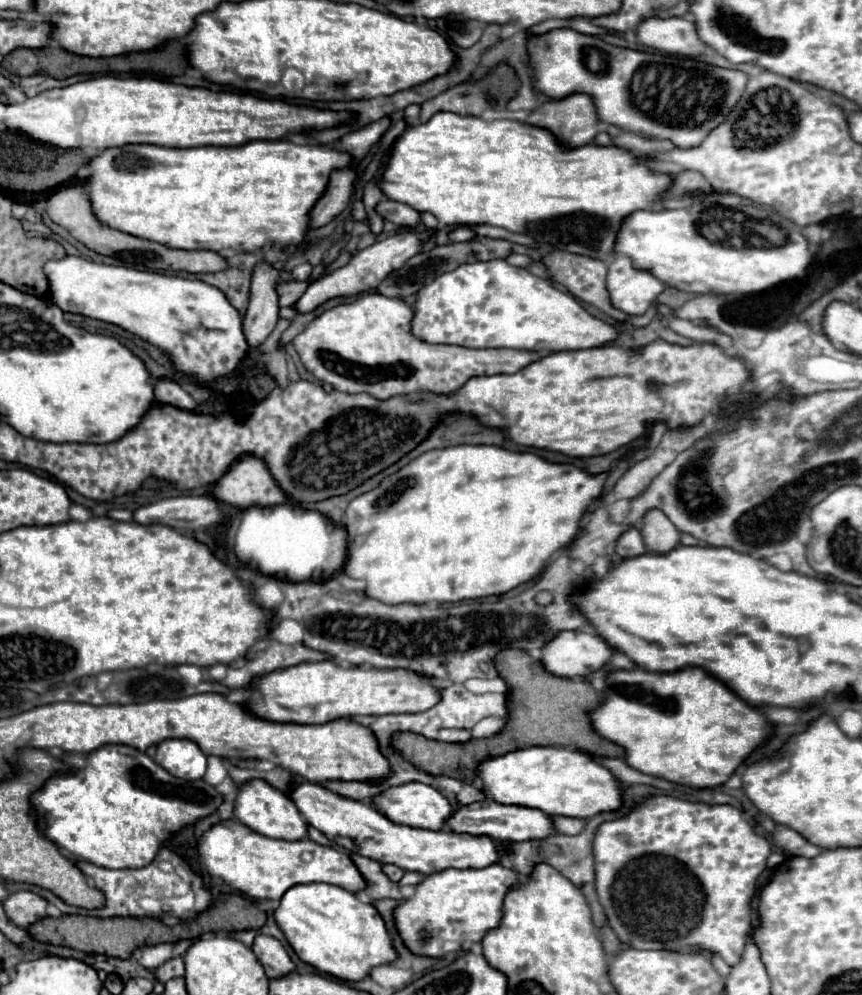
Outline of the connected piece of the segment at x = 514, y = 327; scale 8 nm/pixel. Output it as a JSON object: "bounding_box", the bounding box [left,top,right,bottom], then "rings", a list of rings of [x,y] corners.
{"bounding_box":[411,260,619,356],"rings":[[[489,260],[459,266],[453,272],[437,276],[429,286],[419,290],[417,302],[413,304],[415,318],[411,332],[431,344],[457,344],[465,348],[515,348],[531,350],[541,356],[561,350],[583,350],[603,346],[619,336],[615,324],[589,314],[577,298],[569,292],[561,292],[543,278],[533,276],[527,268],[511,266],[505,260]]]}

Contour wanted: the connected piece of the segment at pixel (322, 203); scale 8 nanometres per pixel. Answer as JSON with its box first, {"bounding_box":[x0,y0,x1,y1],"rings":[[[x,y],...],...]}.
{"bounding_box":[311,170,355,228],"rings":[[[339,170],[331,174],[329,188],[321,196],[321,200],[311,210],[311,228],[319,228],[327,222],[331,222],[349,202],[351,196],[351,184],[355,178],[355,170]]]}

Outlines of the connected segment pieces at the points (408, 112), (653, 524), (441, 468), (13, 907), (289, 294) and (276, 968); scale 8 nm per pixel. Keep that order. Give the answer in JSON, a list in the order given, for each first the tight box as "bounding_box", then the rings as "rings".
[{"bounding_box":[404,104,420,128],"rings":[[[417,104],[409,105],[404,110],[405,128],[413,128],[419,120],[420,106]]]},{"bounding_box":[641,510,679,554],"rings":[[[649,510],[641,522],[641,536],[649,554],[667,554],[679,546],[679,530],[661,510]]]},{"bounding_box":[345,444,609,604],"rings":[[[459,444],[459,446],[447,446],[447,448],[437,448],[423,452],[419,458],[411,460],[407,466],[397,470],[395,474],[387,476],[381,480],[377,488],[371,492],[365,492],[357,498],[353,498],[347,506],[347,522],[345,530],[349,532],[349,558],[345,562],[345,574],[353,578],[361,578],[367,582],[365,594],[371,598],[377,598],[385,604],[401,604],[401,602],[413,602],[413,604],[425,604],[425,602],[461,602],[461,600],[477,600],[477,598],[487,598],[487,596],[501,596],[529,580],[541,574],[545,570],[547,562],[557,550],[563,550],[569,546],[579,530],[581,530],[581,520],[587,514],[589,506],[595,504],[601,494],[603,486],[607,480],[609,472],[599,472],[591,474],[585,472],[573,464],[557,464],[557,462],[547,462],[545,458],[533,454],[533,452],[513,452],[501,446],[485,446],[485,444]]]},{"bounding_box":[3,892,49,928],"rings":[[[15,892],[5,900],[3,906],[5,906],[9,920],[13,920],[15,924],[19,924],[23,928],[49,916],[47,914],[49,902],[35,892]]]},{"bounding_box":[277,282,309,306],"rings":[[[279,282],[277,284],[277,294],[279,294],[279,304],[281,306],[291,306],[297,302],[297,298],[303,294],[303,290],[309,286],[309,282]]]},{"bounding_box":[253,936,295,978],"rings":[[[257,936],[253,944],[253,952],[263,964],[269,978],[283,978],[285,974],[295,972],[295,964],[281,946],[279,940],[271,936]]]}]

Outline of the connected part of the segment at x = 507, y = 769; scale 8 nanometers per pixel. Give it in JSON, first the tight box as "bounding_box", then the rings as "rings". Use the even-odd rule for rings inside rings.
{"bounding_box":[479,748,623,818],"rings":[[[525,748],[479,764],[479,776],[487,782],[489,800],[539,808],[549,816],[593,818],[601,812],[617,812],[623,806],[623,788],[591,756],[573,748]]]}

